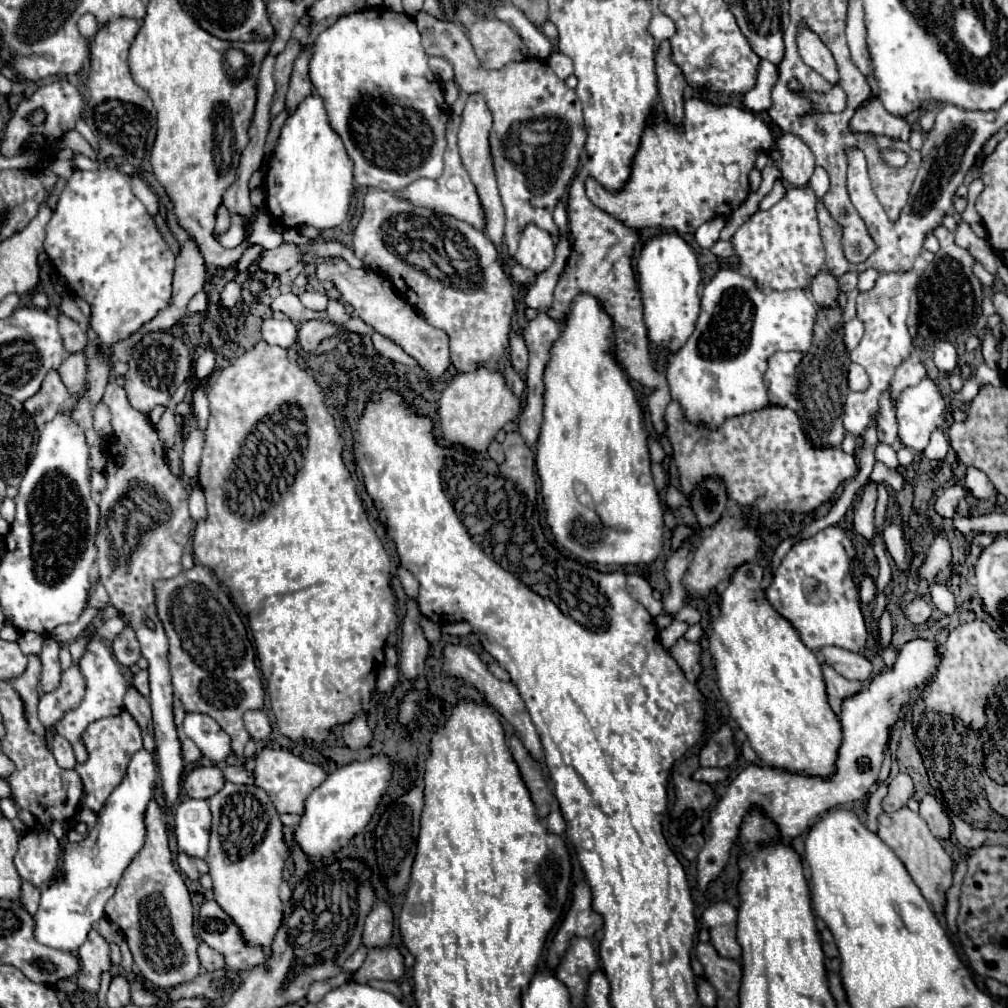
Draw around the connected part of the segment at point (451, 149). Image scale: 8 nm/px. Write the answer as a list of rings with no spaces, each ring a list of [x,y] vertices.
[[[451,115],[447,123],[447,151],[445,151],[445,171],[439,179],[419,179],[405,187],[403,191],[397,191],[399,197],[411,201],[413,205],[433,209],[437,213],[447,213],[451,217],[457,217],[459,221],[465,221],[473,225],[479,231],[485,231],[485,213],[481,209],[481,201],[477,197],[477,189],[473,189],[473,181],[469,181],[469,173],[465,173],[465,165],[461,165],[461,155],[457,153],[457,129],[459,129],[461,117]]]

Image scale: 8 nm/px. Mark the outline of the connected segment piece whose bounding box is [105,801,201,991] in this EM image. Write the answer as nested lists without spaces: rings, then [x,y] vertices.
[[[149,801],[149,809],[145,811],[145,829],[147,829],[145,845],[141,847],[137,857],[129,863],[129,867],[125,869],[115,895],[105,905],[105,915],[111,923],[119,925],[119,929],[123,931],[125,941],[133,953],[133,961],[139,967],[141,975],[155,987],[169,991],[175,985],[193,981],[201,973],[199,959],[197,959],[197,941],[193,935],[193,905],[191,905],[191,897],[185,887],[185,881],[171,861],[171,851],[167,845],[165,815],[161,813],[161,809],[155,801]]]

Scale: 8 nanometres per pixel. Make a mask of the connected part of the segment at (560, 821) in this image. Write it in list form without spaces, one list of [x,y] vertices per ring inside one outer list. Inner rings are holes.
[[[553,811],[549,817],[547,817],[547,829],[551,833],[563,833],[565,831],[565,819],[561,815],[561,811]]]

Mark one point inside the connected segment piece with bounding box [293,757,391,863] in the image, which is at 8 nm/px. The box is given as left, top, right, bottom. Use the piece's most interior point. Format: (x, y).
(342, 805)

